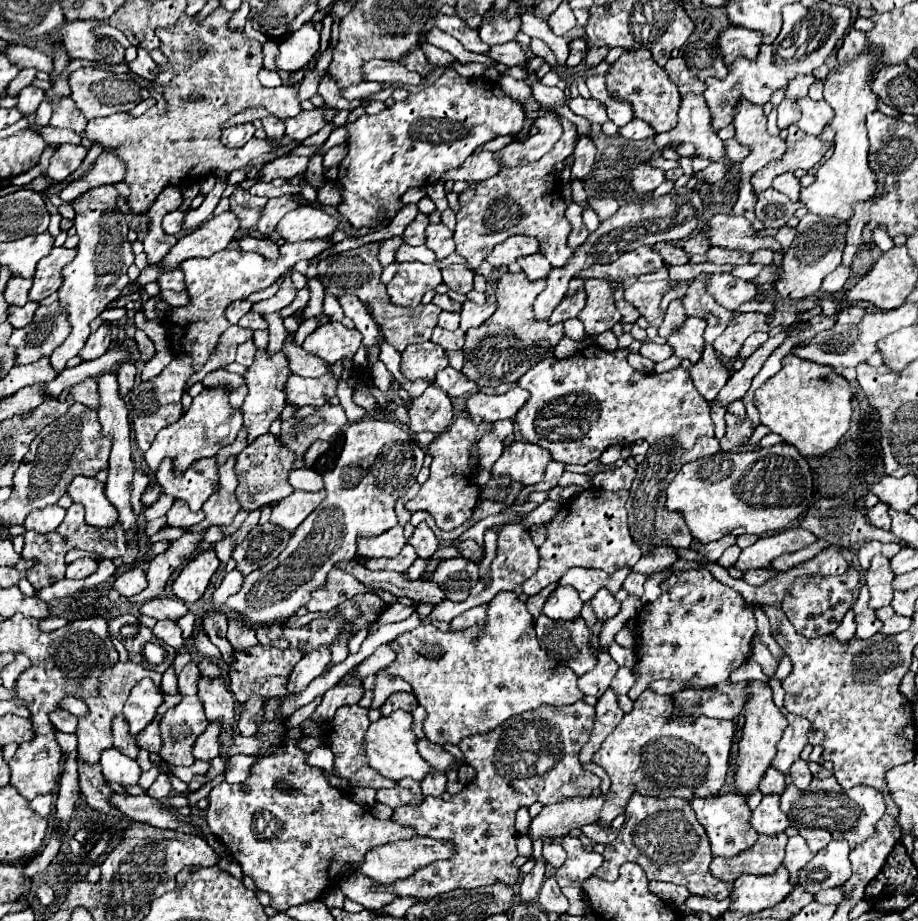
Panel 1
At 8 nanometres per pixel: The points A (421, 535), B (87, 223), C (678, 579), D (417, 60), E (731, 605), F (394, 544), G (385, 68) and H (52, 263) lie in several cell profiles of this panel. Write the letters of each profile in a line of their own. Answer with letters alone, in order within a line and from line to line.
A
B
C E
D
F
G
H

